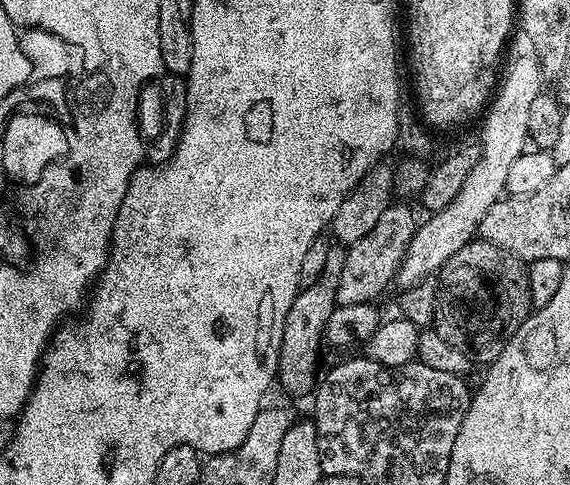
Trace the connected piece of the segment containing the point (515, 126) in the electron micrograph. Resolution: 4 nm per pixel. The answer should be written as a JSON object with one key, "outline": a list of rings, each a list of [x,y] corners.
{"outline":[[[527,52],[512,60],[482,117],[480,156],[474,169],[469,172],[458,191],[457,198],[449,206],[430,213],[425,224],[420,223],[399,264],[397,284],[406,290],[417,286],[425,279],[434,277],[443,264],[470,243],[478,231],[481,219],[496,201],[502,199],[506,191],[509,169],[522,156],[522,143],[529,136],[529,113],[533,101],[543,92],[545,81],[540,74],[539,60]]]}

